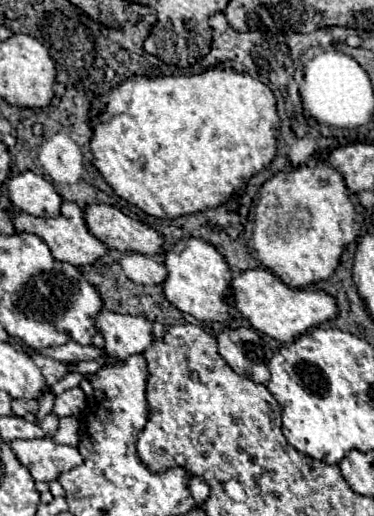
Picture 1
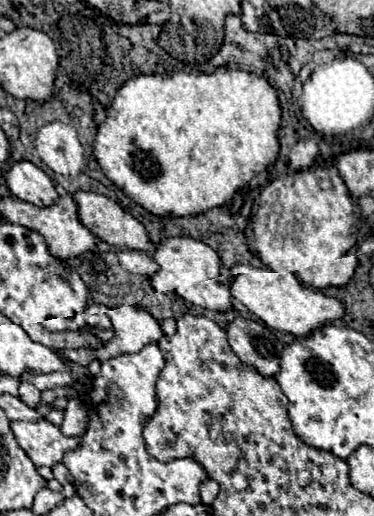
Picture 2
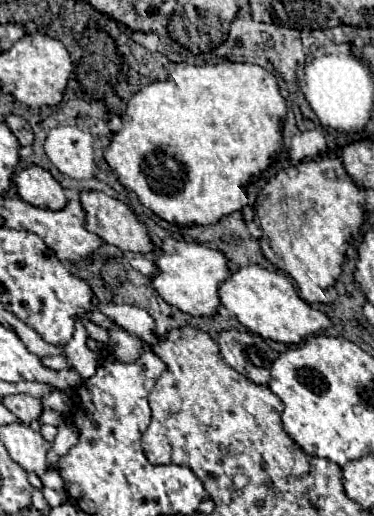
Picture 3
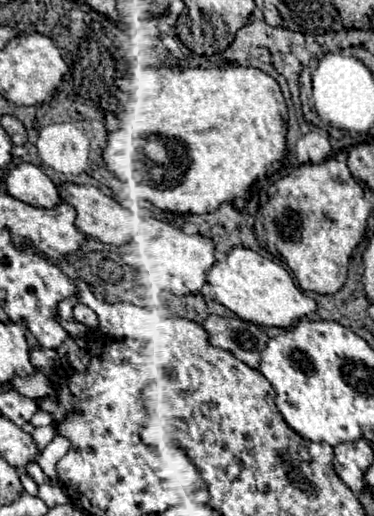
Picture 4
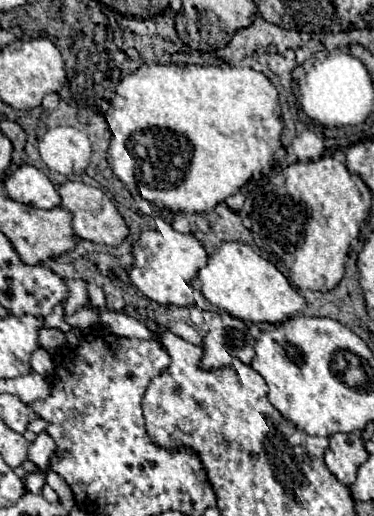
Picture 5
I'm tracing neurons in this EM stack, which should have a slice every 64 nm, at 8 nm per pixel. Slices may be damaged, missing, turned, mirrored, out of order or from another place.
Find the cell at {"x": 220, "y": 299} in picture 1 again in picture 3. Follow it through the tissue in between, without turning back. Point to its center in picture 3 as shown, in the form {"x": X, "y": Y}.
{"x": 189, "y": 274}

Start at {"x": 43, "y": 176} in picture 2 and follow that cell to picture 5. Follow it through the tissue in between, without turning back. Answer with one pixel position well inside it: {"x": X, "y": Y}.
{"x": 28, "y": 186}

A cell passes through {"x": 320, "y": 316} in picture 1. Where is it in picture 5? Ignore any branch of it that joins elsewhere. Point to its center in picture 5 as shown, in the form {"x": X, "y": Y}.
{"x": 238, "y": 280}

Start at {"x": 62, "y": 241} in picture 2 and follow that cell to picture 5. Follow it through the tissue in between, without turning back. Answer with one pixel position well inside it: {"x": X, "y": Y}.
{"x": 37, "y": 235}

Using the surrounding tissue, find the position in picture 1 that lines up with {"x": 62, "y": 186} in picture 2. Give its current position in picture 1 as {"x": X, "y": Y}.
{"x": 60, "y": 194}

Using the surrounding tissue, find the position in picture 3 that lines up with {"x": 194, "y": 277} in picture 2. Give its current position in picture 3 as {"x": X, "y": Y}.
{"x": 208, "y": 283}

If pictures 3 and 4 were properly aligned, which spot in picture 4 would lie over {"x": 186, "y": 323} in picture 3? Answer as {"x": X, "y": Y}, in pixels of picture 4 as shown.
{"x": 180, "y": 309}

